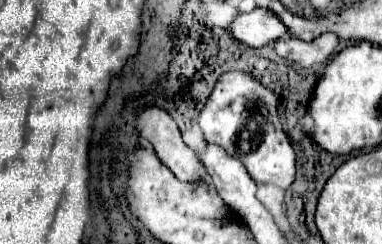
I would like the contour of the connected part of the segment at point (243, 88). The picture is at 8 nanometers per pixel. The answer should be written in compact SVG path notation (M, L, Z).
M225 72L219 78L211 98L207 100L207 104L201 112L199 126L201 126L207 142L213 142L213 144L229 150L231 156L239 156L241 162L245 164L245 168L249 170L249 174L257 182L275 184L283 190L287 190L293 184L293 180L295 180L295 152L291 148L291 142L289 142L287 134L281 128L281 122L279 122L279 116L277 116L277 100L275 100L271 90L261 86L249 74L245 74L245 72Z

